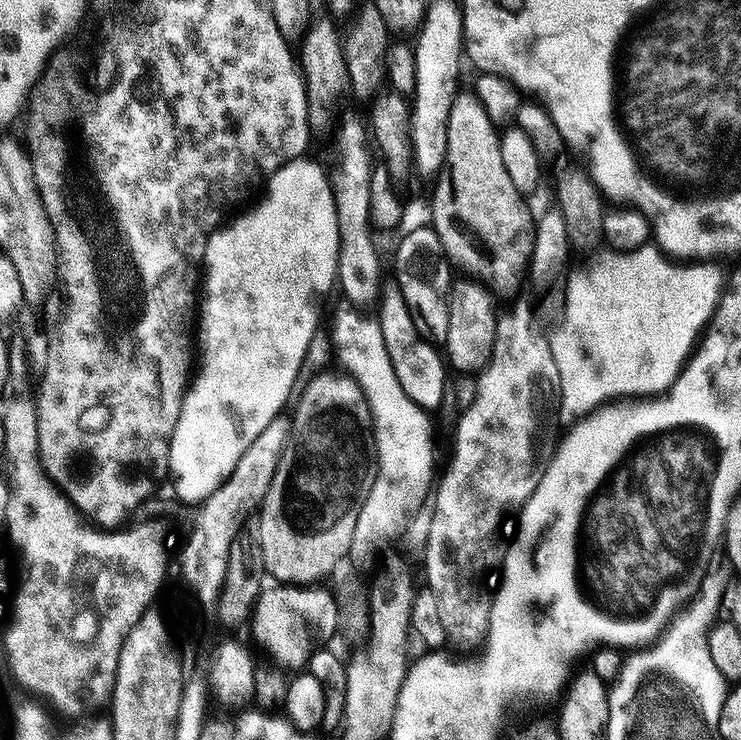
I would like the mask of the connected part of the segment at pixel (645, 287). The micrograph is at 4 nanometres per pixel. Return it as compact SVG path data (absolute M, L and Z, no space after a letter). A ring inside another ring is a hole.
M649 245L637 253L606 254L588 277L589 280L580 280L581 275L576 272L567 277L564 312L562 308L559 326L548 340L558 370L561 417L580 412L586 406L596 407L614 390L667 387L692 351L724 286L724 274L710 265L669 264L664 255Z

